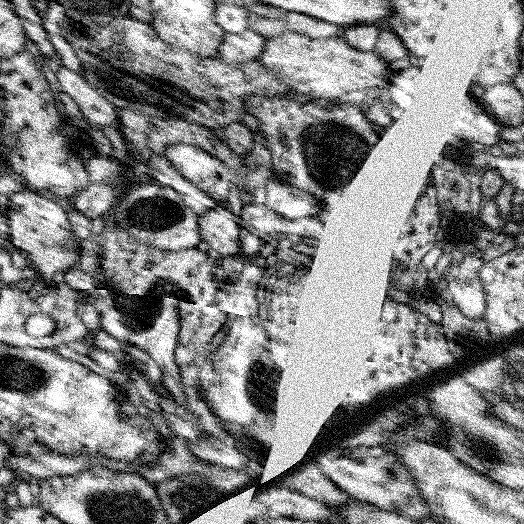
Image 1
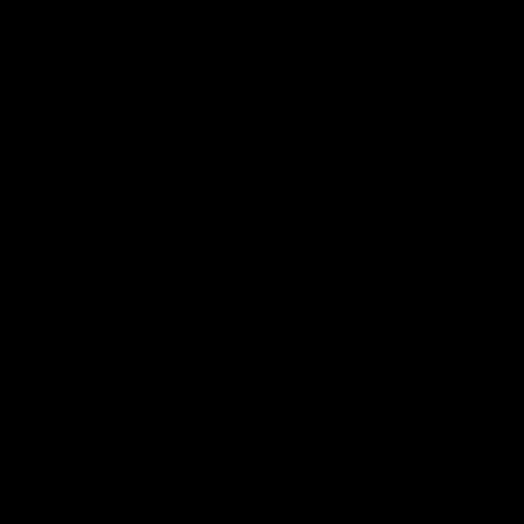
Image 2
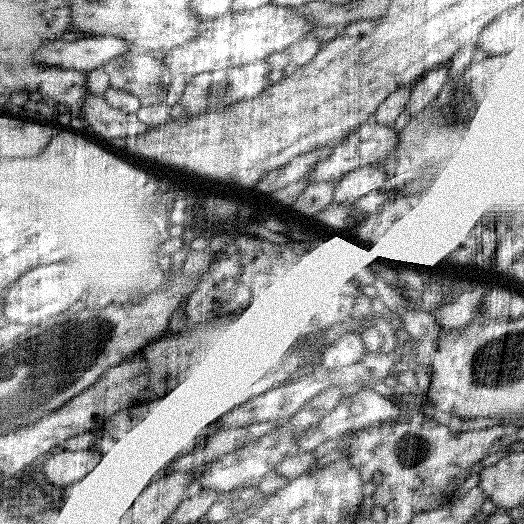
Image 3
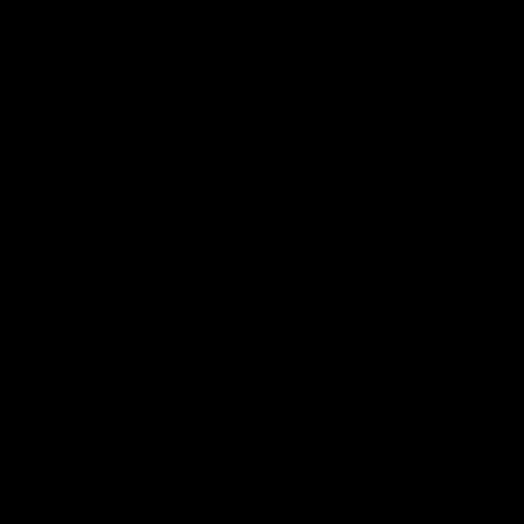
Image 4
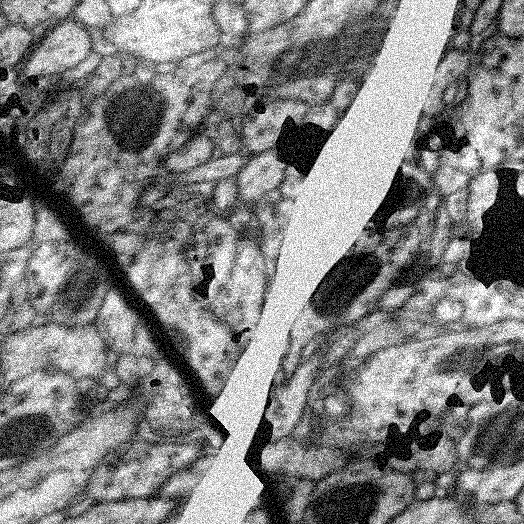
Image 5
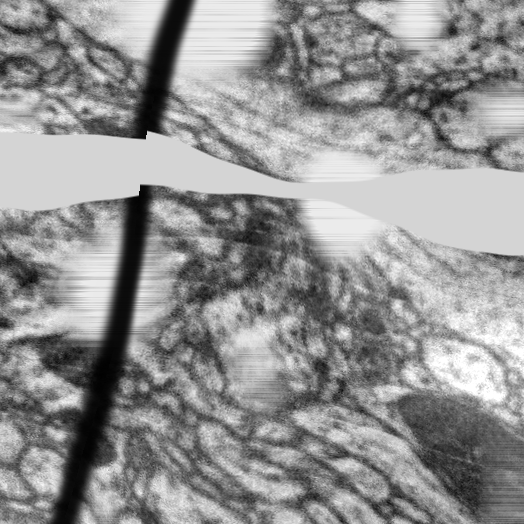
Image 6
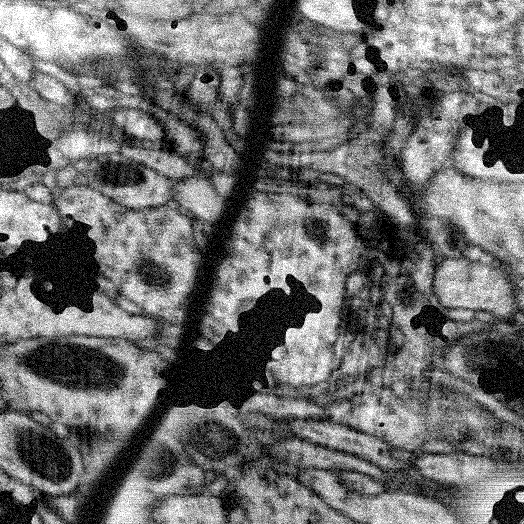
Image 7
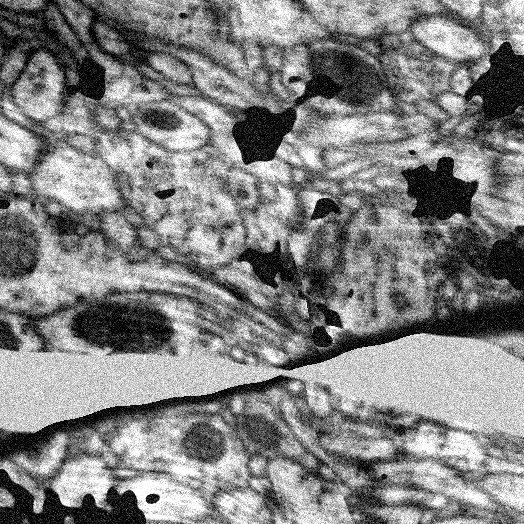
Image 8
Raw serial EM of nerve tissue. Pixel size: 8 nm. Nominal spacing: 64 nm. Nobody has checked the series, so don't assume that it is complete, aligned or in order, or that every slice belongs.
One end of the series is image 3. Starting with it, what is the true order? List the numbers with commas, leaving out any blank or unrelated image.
3, 6, 8, 7, 1, 5

